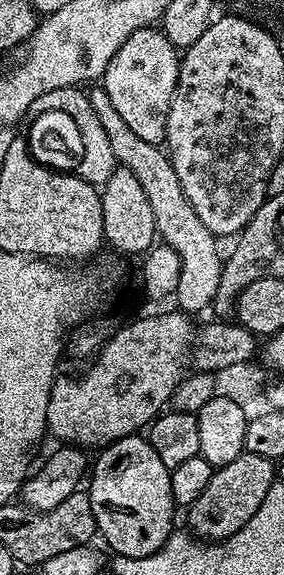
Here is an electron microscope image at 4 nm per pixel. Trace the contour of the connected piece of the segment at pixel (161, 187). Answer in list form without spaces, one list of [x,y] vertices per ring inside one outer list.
[[[97,85],[92,90],[88,92],[91,109],[95,109],[95,117],[99,117],[99,122],[107,132],[107,138],[111,140],[111,153],[115,153],[120,166],[135,173],[147,202],[151,204],[151,214],[155,217],[158,236],[167,241],[181,259],[178,287],[175,292],[176,306],[186,313],[208,308],[215,297],[215,289],[219,289],[223,262],[223,251],[217,248],[218,236],[212,235],[207,225],[197,220],[193,211],[188,209],[173,211],[173,203],[179,205],[185,203],[185,194],[183,185],[179,185],[179,177],[175,177],[175,169],[168,154],[158,144],[143,141],[143,137],[137,136],[128,127],[127,121],[123,121],[122,115],[115,110],[115,105],[111,105],[111,97],[107,97],[104,86]]]

